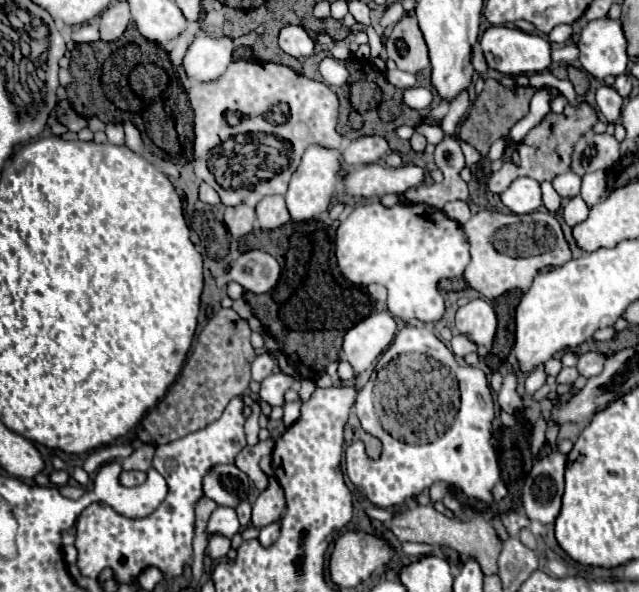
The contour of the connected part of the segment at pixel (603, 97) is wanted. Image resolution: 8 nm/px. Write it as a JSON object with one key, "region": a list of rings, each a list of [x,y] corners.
{"region":[[[599,87],[597,89],[597,107],[599,111],[605,115],[608,122],[606,133],[614,134],[615,121],[621,115],[621,107],[623,107],[623,97],[613,89],[613,87]]]}

